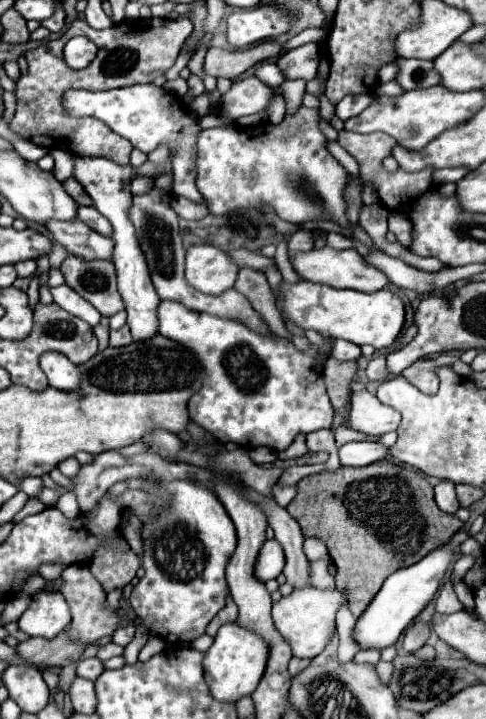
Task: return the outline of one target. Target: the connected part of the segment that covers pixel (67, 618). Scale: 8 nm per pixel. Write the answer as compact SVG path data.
M39 591L33 595L29 609L17 621L19 629L29 637L53 639L71 623L71 611L59 591Z

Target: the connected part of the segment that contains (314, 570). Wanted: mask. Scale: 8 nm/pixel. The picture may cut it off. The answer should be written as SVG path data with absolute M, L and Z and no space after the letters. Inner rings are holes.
M329 557L309 563L309 571L311 571L309 583L311 583L313 587L331 587L331 585L335 585L335 579L333 579L333 577L329 575L329 571L327 571L329 565L331 565L331 559L329 559Z

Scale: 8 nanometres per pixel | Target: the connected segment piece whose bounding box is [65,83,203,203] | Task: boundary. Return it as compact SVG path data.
M141 83L141 85L97 92L70 89L65 92L65 109L71 115L91 115L101 119L107 127L111 127L115 133L131 141L131 145L143 153L151 153L159 143L167 143L169 149L175 153L173 193L193 203L203 201L193 181L195 179L195 141L201 129L197 121L189 117L187 107L169 91L163 91L153 83Z

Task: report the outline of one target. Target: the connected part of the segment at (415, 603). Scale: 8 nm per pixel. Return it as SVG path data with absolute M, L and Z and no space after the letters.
M443 545L443 549L437 549L435 553L423 557L423 561L397 569L393 575L389 575L375 595L375 599L369 603L369 607L357 617L355 629L353 629L353 639L359 645L359 649L369 651L369 649L387 649L397 643L401 631L425 609L425 605L433 599L435 591L439 589L445 569L449 567L453 557L453 549L449 545Z

